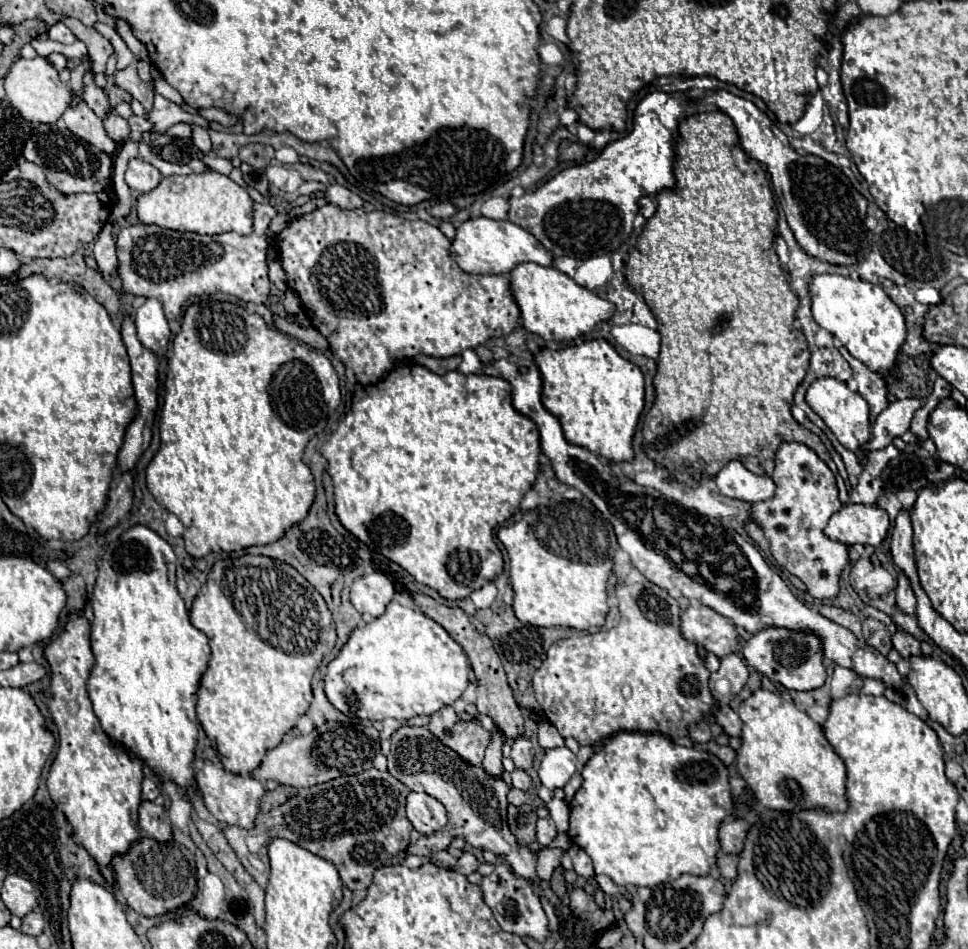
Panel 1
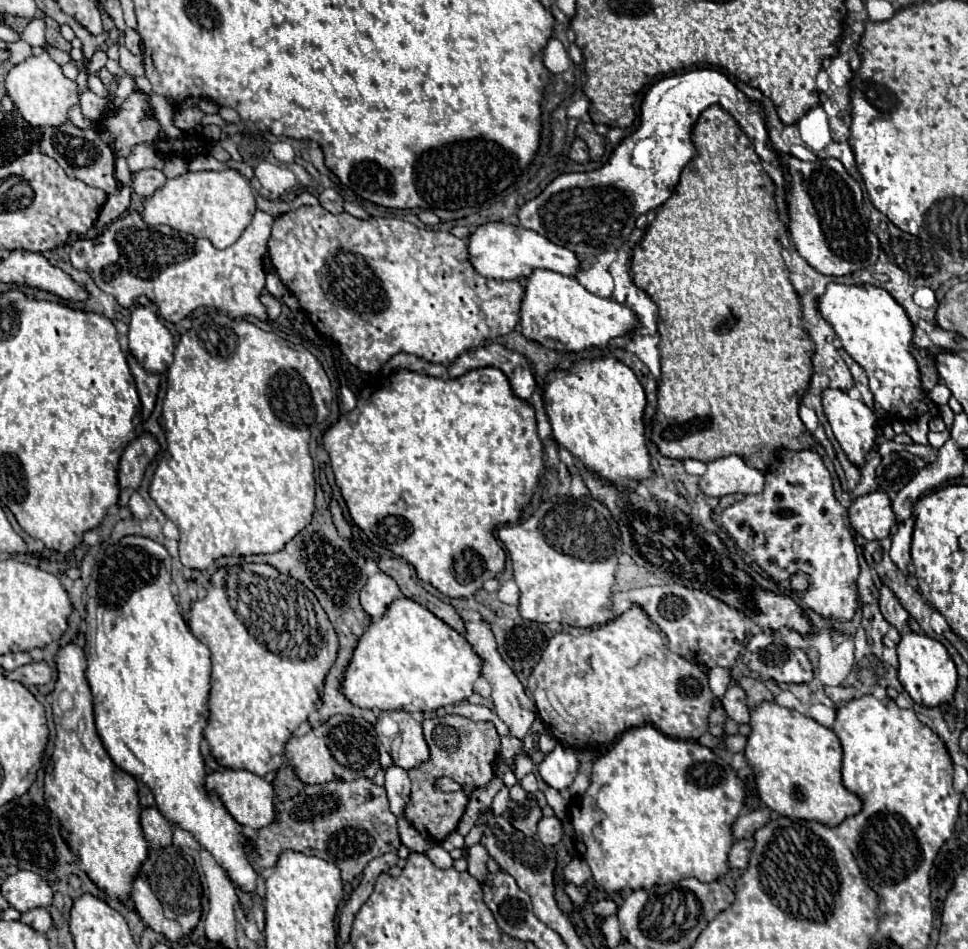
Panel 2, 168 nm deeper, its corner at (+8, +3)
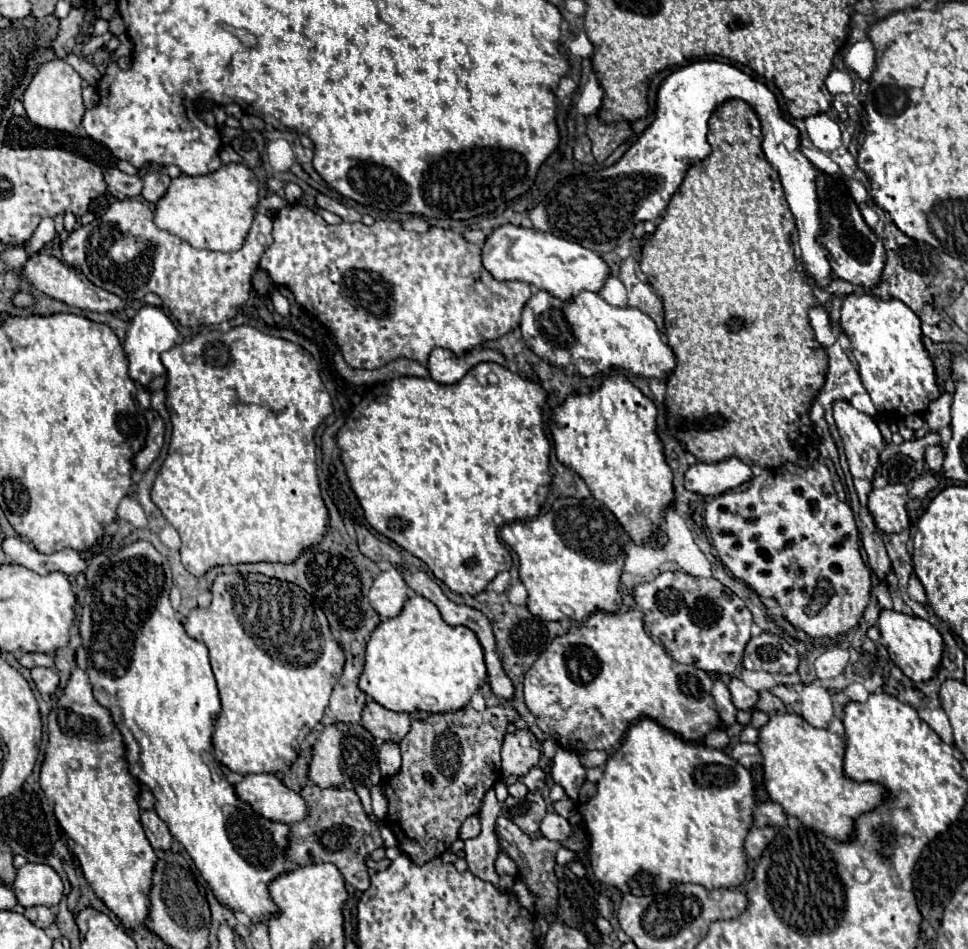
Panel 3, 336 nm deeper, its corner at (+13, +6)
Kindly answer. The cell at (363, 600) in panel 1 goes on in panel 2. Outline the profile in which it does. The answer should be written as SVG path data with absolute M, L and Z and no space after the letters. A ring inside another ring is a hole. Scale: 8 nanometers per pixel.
M386 573L372 575L360 593L362 607L372 619L380 619L386 613L388 605L398 597L402 597L402 591L398 583Z

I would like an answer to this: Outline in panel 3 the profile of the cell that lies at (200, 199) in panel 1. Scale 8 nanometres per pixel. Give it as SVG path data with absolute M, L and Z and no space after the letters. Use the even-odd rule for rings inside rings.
M231 162L205 176L179 174L171 180L167 192L155 202L153 220L159 228L187 240L195 248L233 252L241 248L257 212L257 190L257 176L243 164Z

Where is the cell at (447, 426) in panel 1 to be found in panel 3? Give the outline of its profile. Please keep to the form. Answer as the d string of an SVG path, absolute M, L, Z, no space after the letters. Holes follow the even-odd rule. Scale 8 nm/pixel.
M481 362L473 366L459 382L455 384L439 384L433 378L415 378L415 376L401 376L393 378L381 384L371 386L357 406L355 412L351 412L345 420L345 424L337 432L337 444L341 448L341 462L347 470L349 486L355 492L365 520L375 528L375 532L383 534L387 540L399 544L403 550L409 554L417 556L427 564L427 568L435 574L437 580L449 586L451 592L455 594L479 594L489 586L489 582L503 570L509 570L511 566L511 556L505 550L505 546L499 540L499 528L503 524L515 522L515 520L525 520L533 518L541 504L547 498L551 476L549 476L549 440L545 438L543 432L543 402L545 402L545 390L533 382L533 380L523 380L519 374L511 372L509 368L495 364L495 362Z

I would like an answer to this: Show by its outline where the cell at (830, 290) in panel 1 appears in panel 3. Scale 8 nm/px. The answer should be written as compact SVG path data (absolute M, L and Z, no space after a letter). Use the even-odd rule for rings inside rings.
M847 294L841 302L839 326L849 338L849 350L857 362L861 382L877 412L891 412L899 418L909 414L925 416L929 404L941 392L935 382L933 362L921 342L919 316L895 298Z

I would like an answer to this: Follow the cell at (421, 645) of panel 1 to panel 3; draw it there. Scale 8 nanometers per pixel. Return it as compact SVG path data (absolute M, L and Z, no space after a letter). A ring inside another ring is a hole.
M415 594L397 616L387 618L373 630L365 648L359 688L393 712L449 712L467 706L471 694L485 680L487 670L477 636L465 626L449 626L435 604Z

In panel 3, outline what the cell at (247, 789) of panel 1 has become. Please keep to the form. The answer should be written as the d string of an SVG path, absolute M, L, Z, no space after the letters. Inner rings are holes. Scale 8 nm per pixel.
M247 774L235 784L239 800L245 800L259 816L273 822L293 824L307 816L305 800L281 784L273 774Z

